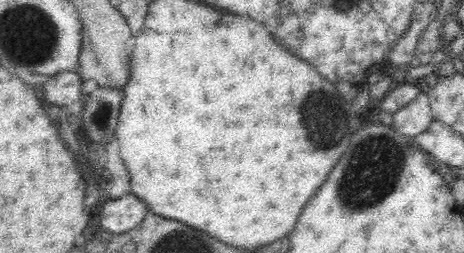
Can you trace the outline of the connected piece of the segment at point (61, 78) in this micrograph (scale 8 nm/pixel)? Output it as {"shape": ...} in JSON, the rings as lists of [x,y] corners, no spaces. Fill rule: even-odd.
{"shape":[[[64,71],[48,77],[42,90],[44,90],[44,98],[50,104],[69,107],[84,98],[81,94],[81,86],[81,78],[76,71]]]}

